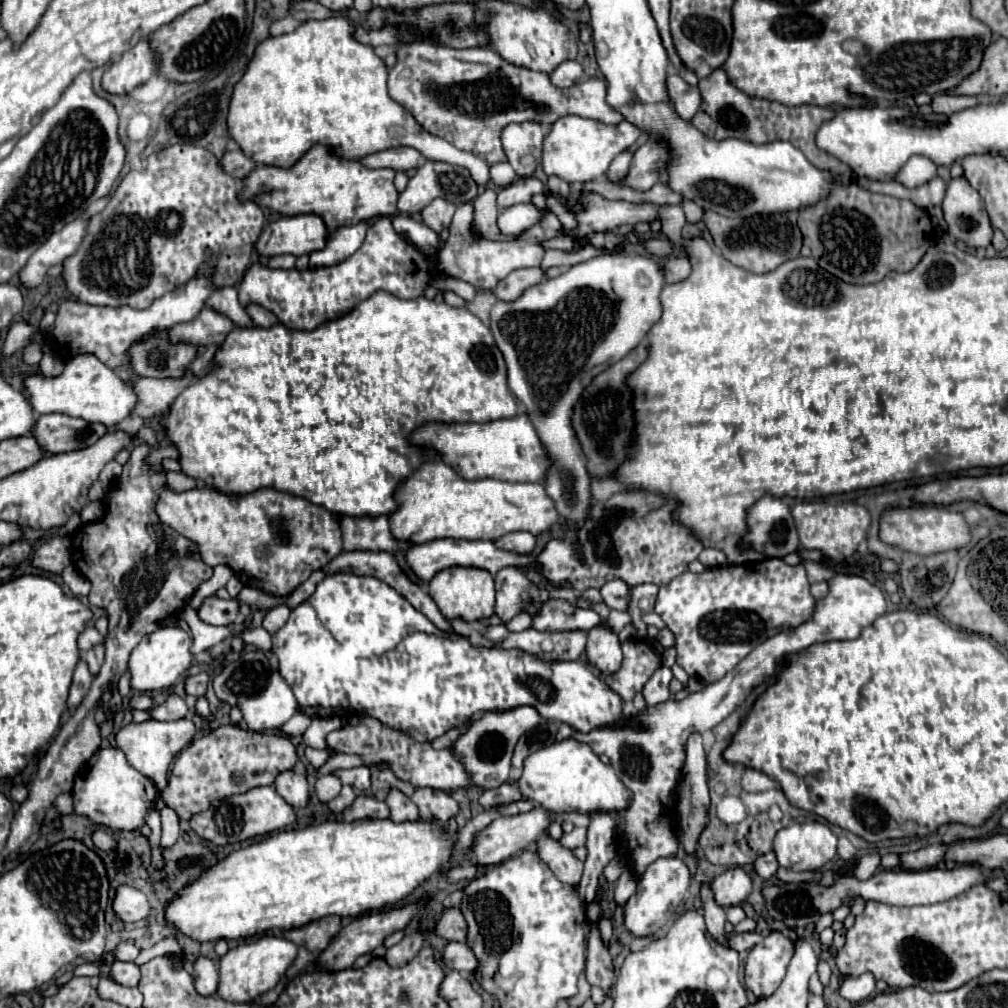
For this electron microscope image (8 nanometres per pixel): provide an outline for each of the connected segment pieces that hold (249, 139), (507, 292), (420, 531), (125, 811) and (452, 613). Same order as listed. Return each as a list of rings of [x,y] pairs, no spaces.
[[[332,16],[332,18],[324,18],[324,20],[306,20],[304,24],[300,24],[294,32],[290,34],[282,34],[282,36],[274,36],[274,38],[266,38],[264,42],[260,42],[256,46],[256,52],[252,56],[252,60],[248,62],[246,66],[246,72],[244,76],[234,84],[234,92],[232,92],[232,98],[230,98],[230,108],[228,108],[228,118],[226,118],[226,124],[228,124],[228,134],[230,138],[234,138],[238,142],[238,146],[242,148],[242,152],[252,158],[256,164],[266,164],[266,166],[278,166],[278,168],[290,168],[294,166],[302,154],[314,146],[314,144],[322,144],[330,150],[336,152],[336,156],[340,158],[364,158],[372,152],[380,152],[380,150],[386,150],[386,148],[392,148],[392,146],[410,146],[410,148],[416,148],[424,158],[428,160],[438,160],[438,162],[448,162],[448,164],[458,164],[458,166],[464,166],[470,170],[472,178],[478,182],[478,186],[486,186],[488,180],[490,180],[490,174],[488,174],[488,164],[478,158],[476,154],[472,152],[464,152],[464,150],[458,150],[456,146],[452,146],[450,142],[426,132],[398,102],[394,102],[390,96],[388,96],[388,88],[386,88],[386,80],[388,80],[388,70],[384,66],[384,62],[374,54],[374,50],[366,44],[360,44],[358,40],[352,38],[352,22],[346,20],[344,16]]]
[[[528,268],[528,270],[514,270],[504,280],[498,282],[494,288],[494,296],[502,302],[514,302],[524,294],[524,290],[540,284],[544,280],[544,272],[540,268]]]
[[[426,460],[420,464],[420,468],[414,470],[412,476],[408,476],[394,492],[398,508],[388,516],[392,526],[392,536],[400,542],[430,542],[436,538],[468,538],[468,540],[498,540],[504,534],[510,532],[530,532],[538,536],[544,532],[550,524],[558,520],[556,508],[552,506],[552,500],[546,496],[544,486],[538,482],[504,482],[494,478],[484,480],[462,480],[450,466],[446,466],[442,460]]]
[[[100,748],[90,762],[86,762],[74,782],[74,812],[88,816],[94,824],[112,830],[138,830],[146,824],[144,816],[154,810],[158,790],[150,778],[132,768],[120,748]]]
[[[462,566],[444,568],[430,580],[428,592],[448,620],[456,618],[466,622],[486,620],[494,612],[494,580],[490,572],[480,568],[462,568]]]

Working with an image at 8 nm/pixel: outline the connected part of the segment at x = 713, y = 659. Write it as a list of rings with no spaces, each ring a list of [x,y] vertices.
[[[768,558],[762,562],[744,562],[738,566],[726,564],[720,568],[706,568],[702,574],[684,572],[672,582],[660,586],[654,612],[666,622],[676,638],[676,662],[686,670],[688,676],[710,684],[726,676],[740,660],[744,660],[772,634],[786,628],[796,628],[806,622],[812,616],[812,606],[814,598],[810,596],[810,582],[806,580],[804,566],[788,566],[778,558]]]

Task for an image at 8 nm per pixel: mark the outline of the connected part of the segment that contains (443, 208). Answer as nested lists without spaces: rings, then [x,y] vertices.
[[[436,198],[432,204],[428,204],[422,210],[422,218],[428,228],[432,228],[434,232],[440,234],[444,228],[450,226],[454,212],[456,212],[456,204],[448,202],[444,198]]]

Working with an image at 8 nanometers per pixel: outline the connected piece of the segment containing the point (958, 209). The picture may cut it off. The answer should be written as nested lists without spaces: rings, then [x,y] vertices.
[[[956,178],[948,184],[942,210],[950,236],[964,240],[974,248],[988,246],[992,242],[992,226],[984,202],[966,178]]]

